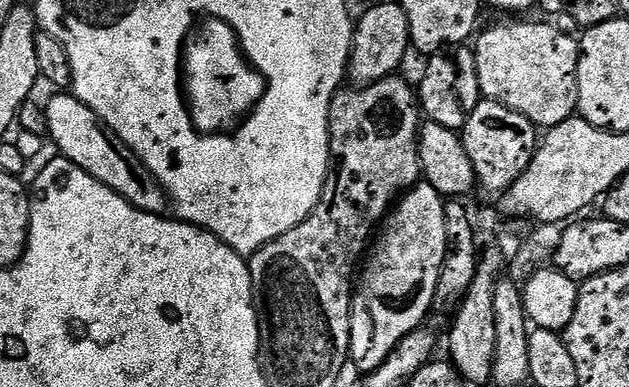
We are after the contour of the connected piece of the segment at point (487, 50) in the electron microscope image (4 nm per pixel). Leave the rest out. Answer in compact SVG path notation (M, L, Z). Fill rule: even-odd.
M499 23L481 35L474 40L473 50L482 98L529 117L539 129L561 125L561 121L576 114L579 106L576 36L566 35L547 23Z

